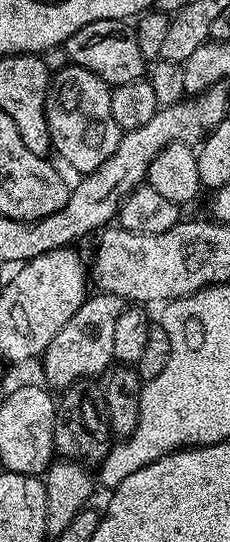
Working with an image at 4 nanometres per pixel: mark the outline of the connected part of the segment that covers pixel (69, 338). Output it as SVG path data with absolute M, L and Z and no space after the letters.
M113 292L92 294L82 302L74 318L70 318L70 322L58 330L42 354L44 376L48 379L46 384L49 389L67 390L73 384L83 381L83 376L96 376L99 372L104 374L109 371L114 360L114 322L118 322L118 314L122 314L125 306L125 300Z

